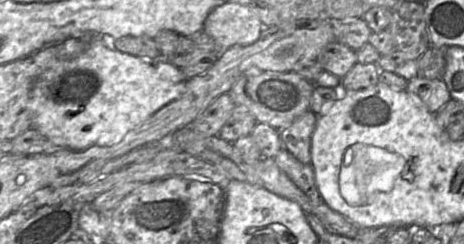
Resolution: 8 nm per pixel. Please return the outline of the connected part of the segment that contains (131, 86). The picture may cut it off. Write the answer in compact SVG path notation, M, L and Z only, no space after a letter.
M96 38L75 58L57 63L44 71L33 83L28 108L31 127L39 131L60 149L83 151L92 146L119 143L131 130L139 127L154 113L184 92L187 78L182 70L163 58L144 59L113 48L113 41Z

